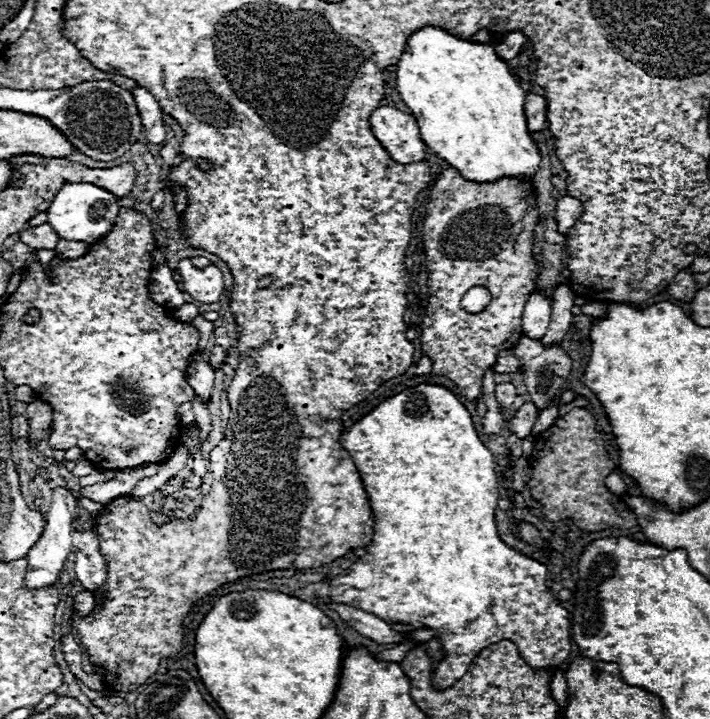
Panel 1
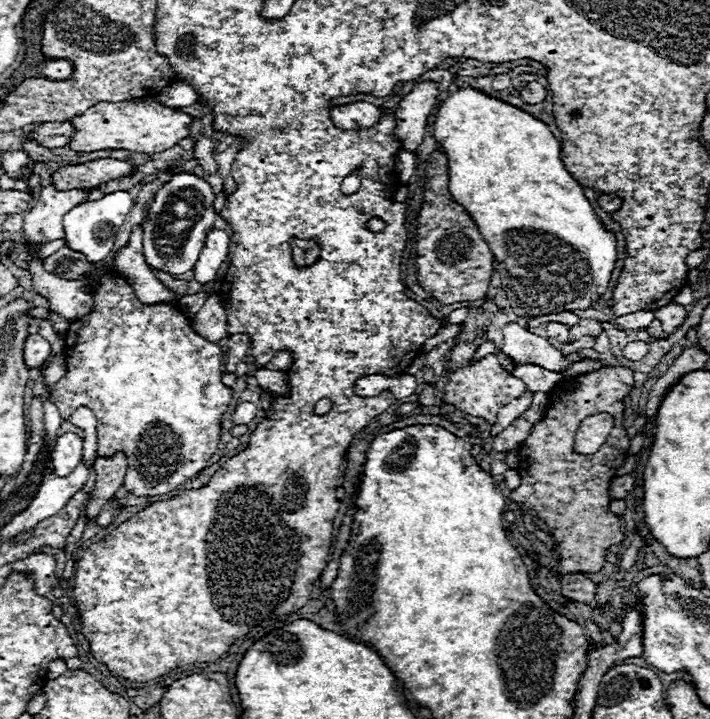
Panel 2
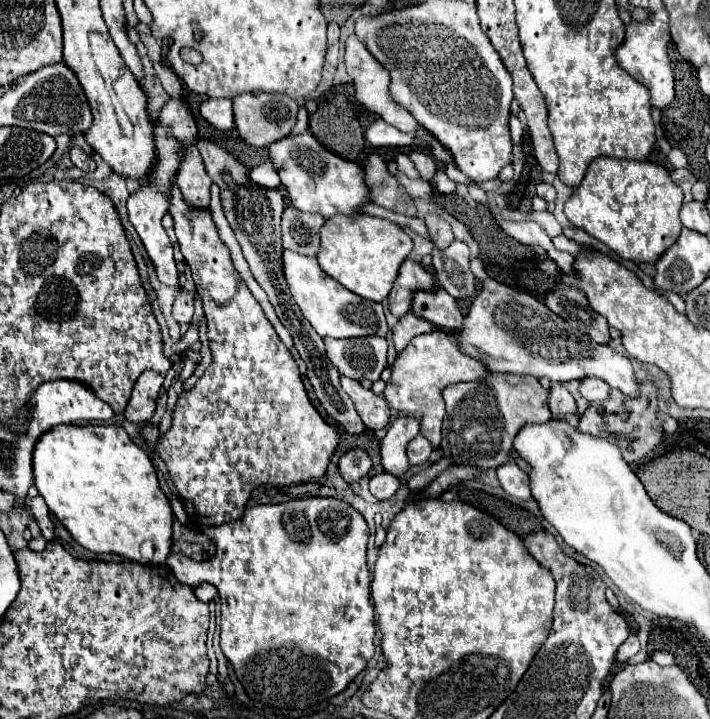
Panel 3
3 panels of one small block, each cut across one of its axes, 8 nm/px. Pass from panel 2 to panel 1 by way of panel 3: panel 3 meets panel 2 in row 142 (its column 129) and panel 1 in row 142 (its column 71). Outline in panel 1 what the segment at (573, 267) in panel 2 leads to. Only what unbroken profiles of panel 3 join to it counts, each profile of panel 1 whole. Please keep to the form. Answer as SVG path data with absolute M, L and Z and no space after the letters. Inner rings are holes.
M424 26L408 36L404 54L396 64L396 88L404 104L418 120L422 140L442 160L454 166L466 180L492 182L502 176L526 176L532 178L540 164L540 154L530 138L524 100L526 92L514 80L506 62L494 52L492 46L470 42L452 36L440 26Z

